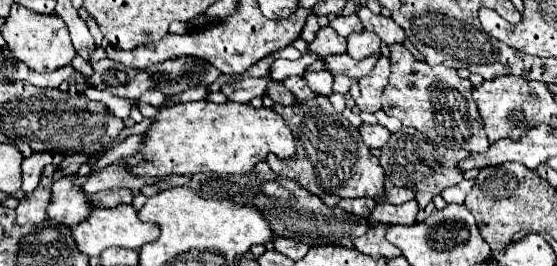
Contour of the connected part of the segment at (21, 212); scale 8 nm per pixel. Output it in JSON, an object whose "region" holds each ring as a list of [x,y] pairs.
{"region":[[[46,166],[44,168],[44,176],[42,176],[42,184],[32,190],[30,194],[26,194],[26,198],[20,200],[18,208],[16,208],[16,222],[18,224],[38,224],[42,220],[46,220],[46,208],[50,206],[50,186],[54,182],[54,166]]]}

